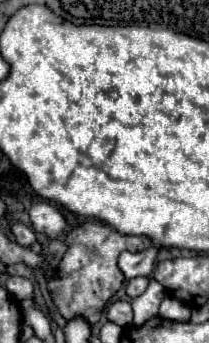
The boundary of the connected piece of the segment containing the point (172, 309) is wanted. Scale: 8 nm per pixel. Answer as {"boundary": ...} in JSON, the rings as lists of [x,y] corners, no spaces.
{"boundary":[[[165,297],[161,307],[159,307],[159,315],[163,319],[171,319],[171,321],[189,321],[191,309],[185,307],[185,303],[181,303],[173,297]]]}

